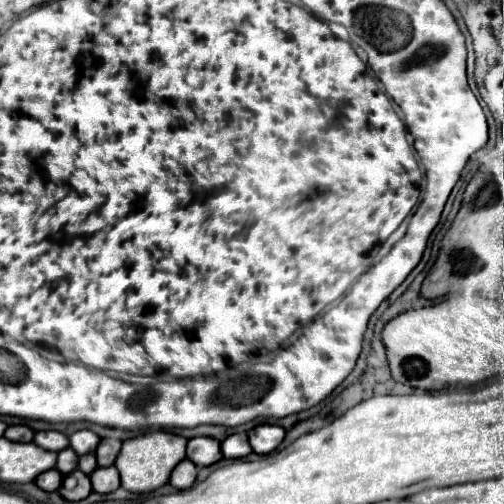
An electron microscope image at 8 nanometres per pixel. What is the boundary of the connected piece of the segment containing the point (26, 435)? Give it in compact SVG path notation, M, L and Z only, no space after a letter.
M13 424L5 430L5 438L13 442L31 442L33 440L33 430L25 424Z

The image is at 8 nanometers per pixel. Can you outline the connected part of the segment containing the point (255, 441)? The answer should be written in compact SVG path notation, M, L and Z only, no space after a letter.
M259 424L253 430L249 430L251 448L257 454L271 454L281 444L283 438L285 438L285 430L275 424Z

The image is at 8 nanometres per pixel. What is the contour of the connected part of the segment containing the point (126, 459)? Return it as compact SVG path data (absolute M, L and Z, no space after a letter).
M147 432L135 438L129 438L123 442L121 452L115 460L115 468L121 474L121 486L129 492L153 492L159 486L163 486L169 476L171 470L185 458L185 446L187 446L187 438L179 436L179 434L171 434L171 432Z

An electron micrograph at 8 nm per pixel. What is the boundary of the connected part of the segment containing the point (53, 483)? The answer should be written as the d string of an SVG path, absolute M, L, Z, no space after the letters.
M51 468L51 470L43 472L41 476L37 476L35 484L37 484L39 488L43 488L45 492L55 492L55 490L59 490L59 486L61 486L61 480L63 480L61 472L57 472L55 468Z

